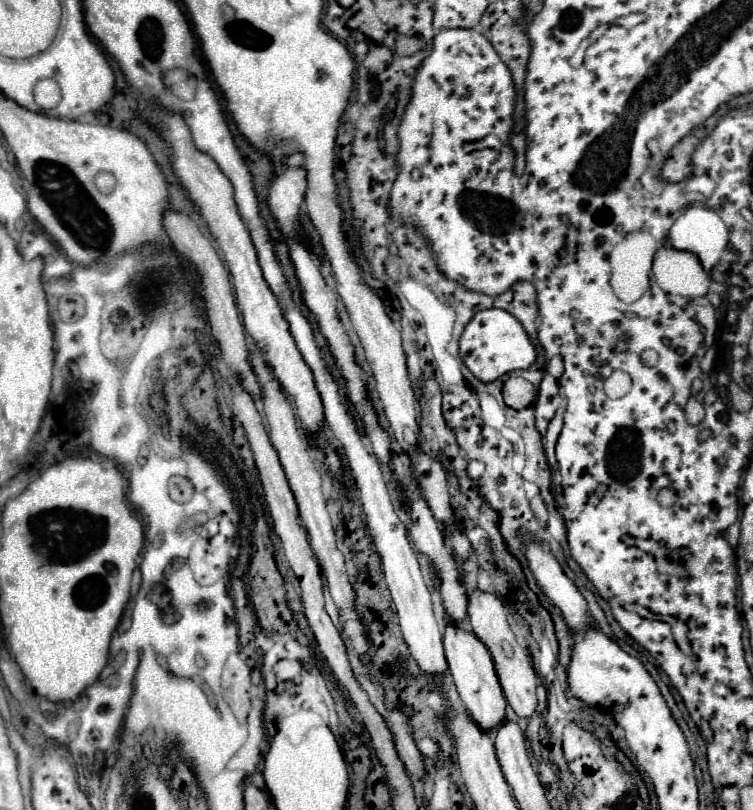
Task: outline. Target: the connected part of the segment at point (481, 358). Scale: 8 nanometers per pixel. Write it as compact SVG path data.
M489 308L477 312L471 322L465 326L461 340L459 340L459 354L465 362L465 366L481 380L481 382L493 382L499 376L511 372L511 370L521 370L529 368L537 354L535 348L523 330L521 322L513 318L507 310L501 308Z

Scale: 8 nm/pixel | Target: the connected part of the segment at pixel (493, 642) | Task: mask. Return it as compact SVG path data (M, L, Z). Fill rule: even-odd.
M479 588L475 592L469 592L469 622L473 626L473 634L487 646L487 650L495 662L497 678L499 678L499 684L503 688L503 694L507 696L507 702L517 712L517 716L529 718L537 706L535 688L539 684L539 678L531 666L529 656L519 646L519 642L517 642L517 638L515 638L515 634L507 622L501 598L497 598L495 594L483 592Z

